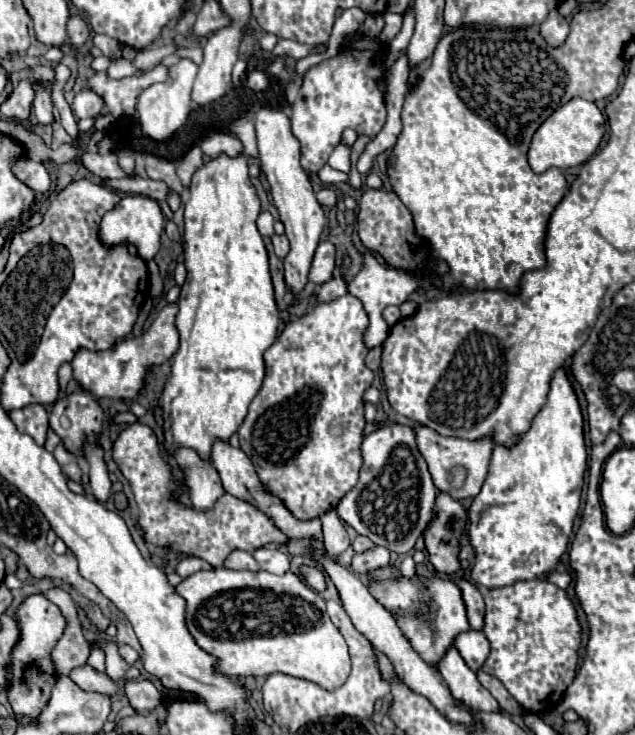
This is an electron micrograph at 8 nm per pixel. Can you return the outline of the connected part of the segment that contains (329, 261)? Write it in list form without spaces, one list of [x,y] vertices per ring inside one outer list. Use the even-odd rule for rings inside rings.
[[[324,240],[318,244],[316,254],[314,254],[314,262],[310,268],[310,282],[314,284],[324,284],[332,278],[336,266],[336,248],[332,242]]]

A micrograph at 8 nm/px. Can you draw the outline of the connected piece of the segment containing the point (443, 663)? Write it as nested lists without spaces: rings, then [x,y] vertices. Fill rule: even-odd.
[[[450,646],[438,660],[438,670],[456,698],[482,712],[498,712],[498,702],[478,682],[476,674],[468,668],[464,658],[460,658],[460,652],[454,646]]]

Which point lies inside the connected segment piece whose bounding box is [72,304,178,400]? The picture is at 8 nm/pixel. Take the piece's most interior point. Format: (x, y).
(119, 373)

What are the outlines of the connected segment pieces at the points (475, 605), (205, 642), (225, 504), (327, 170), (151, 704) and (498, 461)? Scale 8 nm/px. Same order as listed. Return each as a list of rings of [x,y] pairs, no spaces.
[[[456,578],[454,582],[462,592],[462,600],[464,600],[464,606],[468,612],[470,628],[482,630],[482,626],[484,626],[484,598],[482,598],[480,590],[466,578]]]
[[[214,568],[196,572],[176,586],[186,600],[186,624],[196,644],[220,660],[218,670],[228,676],[270,676],[276,672],[316,682],[324,690],[340,688],[350,674],[348,646],[326,614],[324,598],[312,590],[300,574],[286,572],[282,576],[270,572]]]
[[[144,424],[126,426],[112,446],[112,458],[122,470],[124,478],[130,482],[140,510],[140,526],[144,538],[156,546],[172,546],[178,552],[194,554],[212,566],[220,566],[232,550],[256,550],[268,542],[284,544],[286,536],[272,528],[272,520],[258,512],[252,504],[242,502],[230,494],[224,494],[216,506],[208,512],[182,506],[172,494],[172,472],[164,458],[160,456],[158,438],[152,428]]]
[[[324,166],[320,172],[318,172],[318,178],[324,182],[324,184],[340,184],[340,182],[346,182],[348,176],[344,172],[338,172],[338,170],[332,170],[330,166]]]
[[[128,680],[124,686],[124,694],[126,694],[130,706],[140,714],[150,712],[152,708],[156,708],[162,702],[160,692],[148,680]]]
[[[560,366],[550,382],[546,406],[536,414],[530,430],[520,438],[514,448],[496,446],[488,468],[488,478],[482,492],[468,508],[470,516],[470,544],[474,546],[476,560],[472,566],[472,580],[486,588],[508,586],[518,580],[534,580],[548,574],[560,556],[566,552],[572,524],[580,508],[580,492],[586,472],[586,444],[584,444],[584,418],[572,378]]]

